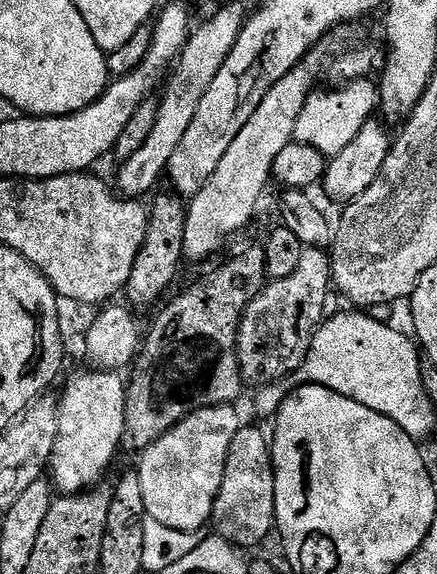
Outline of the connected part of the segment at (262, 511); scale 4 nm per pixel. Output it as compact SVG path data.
M244 425L238 433L234 433L234 441L226 457L226 473L222 473L222 489L218 489L210 523L216 526L213 527L215 534L237 549L256 547L268 534L273 534L276 525L276 474L272 468L272 448L269 436L263 435L256 427Z

